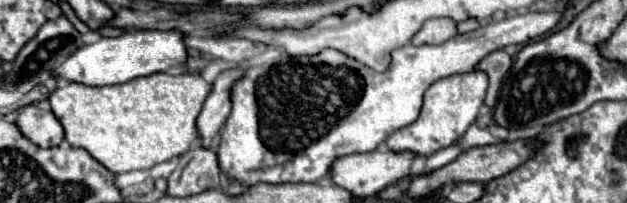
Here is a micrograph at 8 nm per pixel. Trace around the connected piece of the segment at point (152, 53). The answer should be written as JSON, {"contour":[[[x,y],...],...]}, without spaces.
{"contour":[[[126,30],[114,38],[102,36],[98,42],[78,48],[62,66],[54,70],[54,76],[64,76],[66,80],[88,86],[106,86],[130,82],[134,78],[150,76],[156,72],[184,68],[188,60],[188,46],[184,36],[186,34],[180,30]]]}

